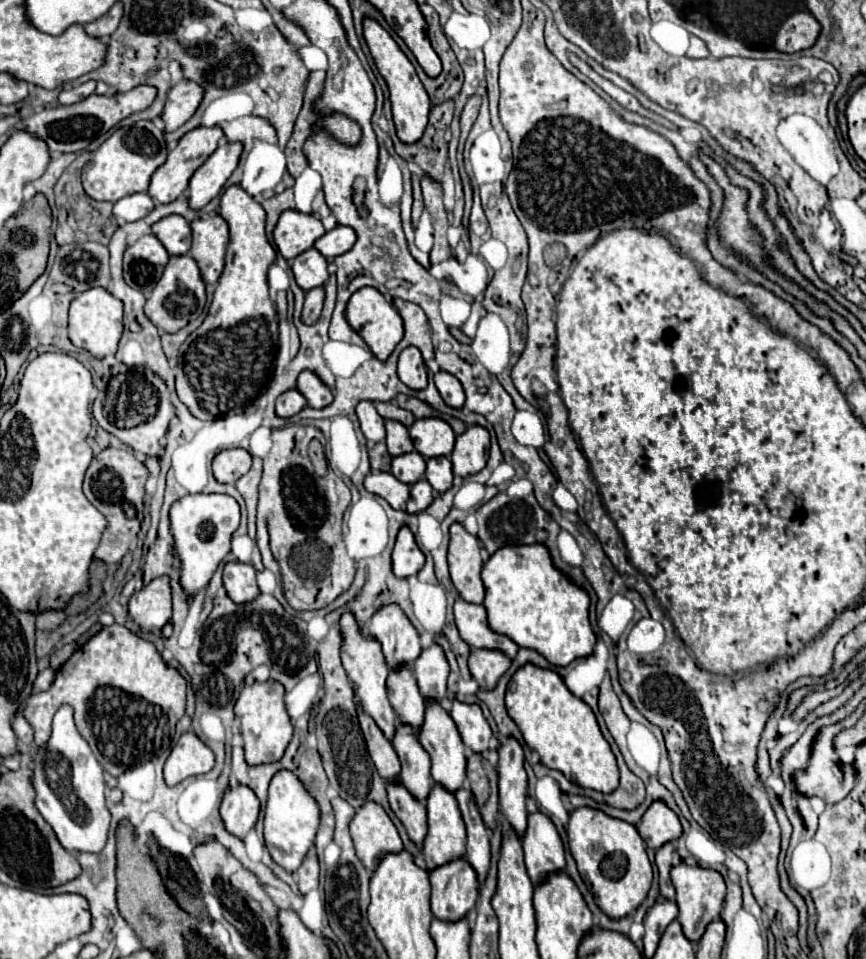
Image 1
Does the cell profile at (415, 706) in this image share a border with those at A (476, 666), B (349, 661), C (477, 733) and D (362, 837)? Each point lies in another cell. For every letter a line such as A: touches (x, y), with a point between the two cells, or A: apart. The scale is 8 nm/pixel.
A: apart
B: touches (387, 694)
C: apart
D: apart

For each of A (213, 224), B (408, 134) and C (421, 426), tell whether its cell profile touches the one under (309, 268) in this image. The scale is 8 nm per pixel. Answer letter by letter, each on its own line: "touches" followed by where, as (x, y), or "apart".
A: apart
B: apart
C: apart

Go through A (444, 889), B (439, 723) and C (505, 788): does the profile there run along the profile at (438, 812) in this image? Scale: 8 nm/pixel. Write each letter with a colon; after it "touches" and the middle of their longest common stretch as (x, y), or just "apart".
A: touches (446, 862)
B: touches (443, 786)
C: apart

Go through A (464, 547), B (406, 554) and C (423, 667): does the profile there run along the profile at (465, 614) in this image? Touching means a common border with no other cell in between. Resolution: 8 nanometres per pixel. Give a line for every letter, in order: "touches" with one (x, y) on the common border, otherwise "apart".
A: touches (467, 600)
B: apart
C: apart

